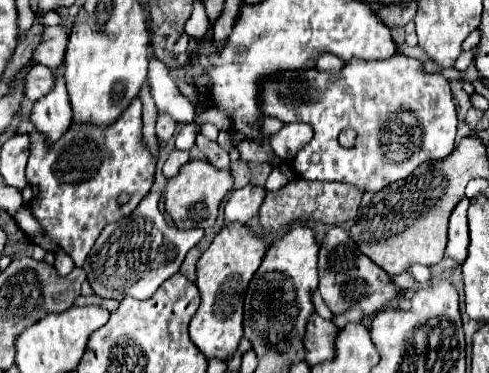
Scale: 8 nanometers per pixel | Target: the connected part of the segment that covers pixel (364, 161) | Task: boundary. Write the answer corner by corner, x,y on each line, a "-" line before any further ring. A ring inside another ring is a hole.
394,56
388,60
360,62
352,60
344,64
340,74
324,74
314,70
300,70
294,76
284,74
280,82
272,82
268,86
268,94
264,94
264,110
268,116
280,118
282,122
304,122
314,130
314,138
298,156
292,160
294,172
304,180
318,182
344,182
356,186
364,194
376,194
384,186
408,178
422,162
444,160
456,148
456,102
450,94
448,80
440,74
424,74
420,60
-
342,130
356,130
356,144
352,148
344,148
338,142

